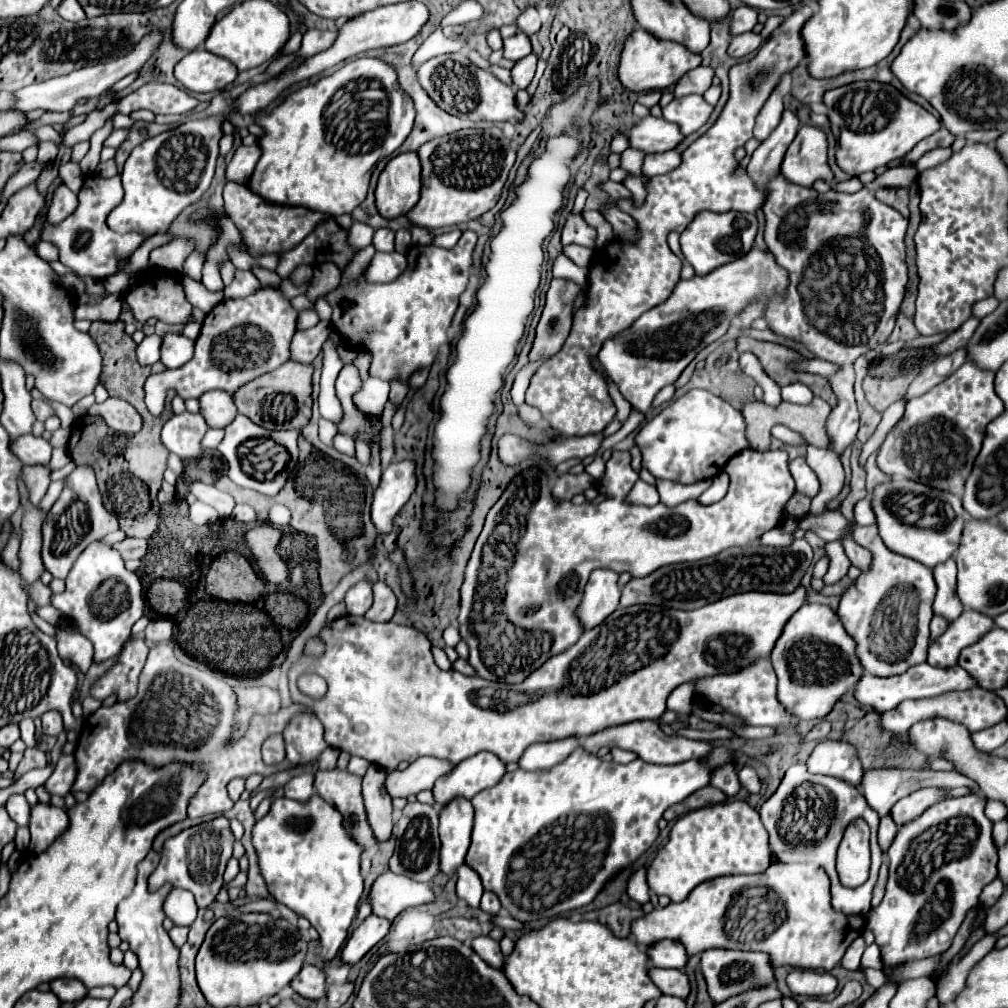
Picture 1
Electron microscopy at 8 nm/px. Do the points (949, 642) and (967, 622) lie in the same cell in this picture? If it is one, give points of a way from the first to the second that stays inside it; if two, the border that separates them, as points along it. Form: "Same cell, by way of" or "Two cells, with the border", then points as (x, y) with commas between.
Same cell, by way of (948, 638)

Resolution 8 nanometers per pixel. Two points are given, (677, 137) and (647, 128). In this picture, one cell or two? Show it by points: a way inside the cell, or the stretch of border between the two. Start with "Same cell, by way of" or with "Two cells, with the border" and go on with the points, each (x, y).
Same cell, by way of (662, 133)

